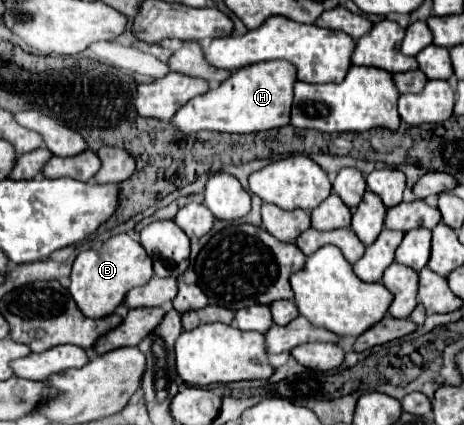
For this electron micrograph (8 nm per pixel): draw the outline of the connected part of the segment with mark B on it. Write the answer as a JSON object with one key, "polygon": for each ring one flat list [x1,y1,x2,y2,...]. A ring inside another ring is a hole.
{"polygon":[[120,233,104,241,98,249,86,249,78,253,72,265,72,283,68,291,82,313,86,313,88,317,102,317,106,313,112,313,124,301,126,291,144,285,146,281,150,281,152,275,152,261,142,245,134,241,128,233]]}

